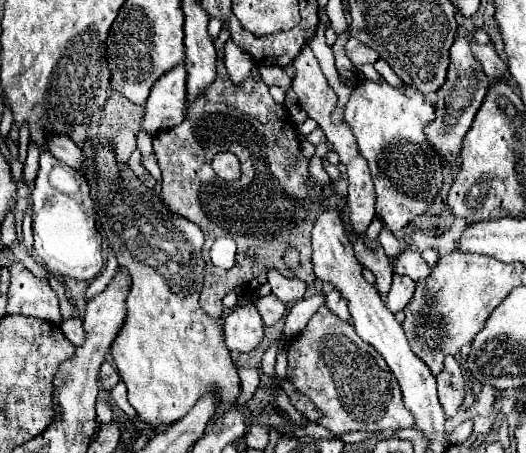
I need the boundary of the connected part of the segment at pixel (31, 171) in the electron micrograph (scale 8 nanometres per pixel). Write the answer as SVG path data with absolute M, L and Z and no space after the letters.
M30 145L28 147L28 159L24 163L24 177L22 177L22 181L26 185L32 185L34 179L36 179L36 173L38 173L38 155L40 155L40 149Z

